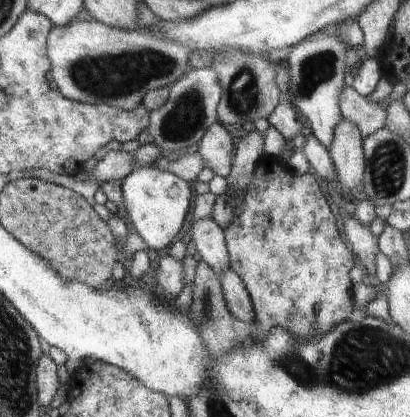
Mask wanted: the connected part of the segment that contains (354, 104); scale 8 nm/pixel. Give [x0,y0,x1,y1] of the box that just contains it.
[338,84,387,139]

